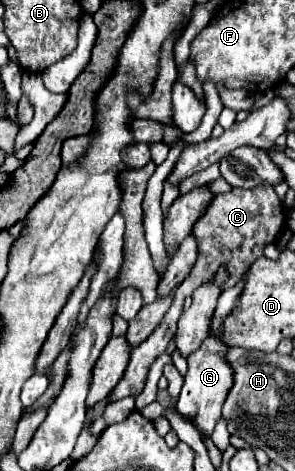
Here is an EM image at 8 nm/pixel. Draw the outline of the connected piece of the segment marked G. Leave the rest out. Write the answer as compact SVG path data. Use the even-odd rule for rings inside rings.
M208 336L202 346L188 358L188 372L184 378L182 394L178 398L178 412L182 412L206 438L212 436L214 426L220 420L220 410L232 382L232 370L222 354L226 354L226 344L222 344L216 336Z

